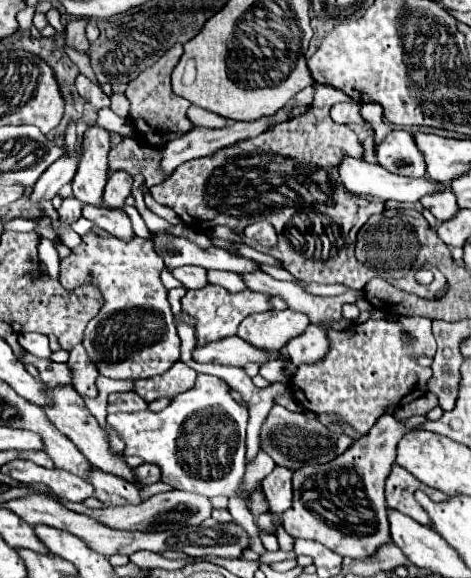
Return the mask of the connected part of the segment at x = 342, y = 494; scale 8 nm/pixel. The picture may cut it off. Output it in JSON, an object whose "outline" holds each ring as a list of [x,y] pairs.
{"outline":[[[385,415],[373,429],[353,443],[349,451],[327,465],[303,465],[293,473],[293,505],[283,513],[283,529],[295,539],[311,539],[323,543],[327,549],[365,559],[389,541],[389,519],[385,501],[385,479],[395,463],[397,441],[409,427],[417,427],[425,417],[411,417],[405,423]]]}

